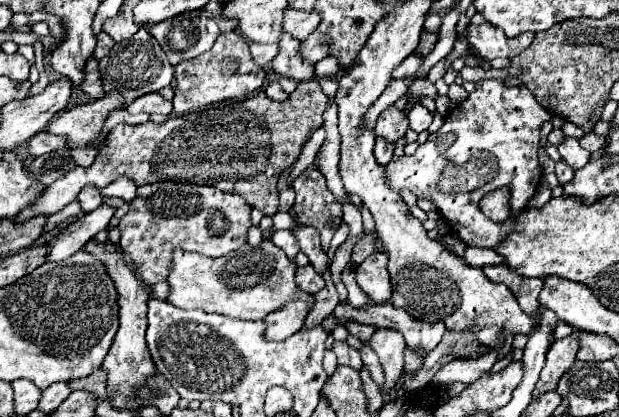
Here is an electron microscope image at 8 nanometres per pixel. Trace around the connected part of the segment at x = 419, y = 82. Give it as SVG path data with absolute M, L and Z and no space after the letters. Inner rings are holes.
M428 78L414 80L406 93L409 98L430 96L434 100L438 97L435 85L433 85Z

